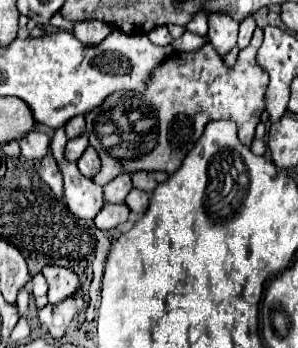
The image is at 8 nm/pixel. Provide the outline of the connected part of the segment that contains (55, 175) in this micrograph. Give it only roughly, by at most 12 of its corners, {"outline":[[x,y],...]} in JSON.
{"outline":[[51,151],[41,160],[39,176],[63,196],[63,177]]}

